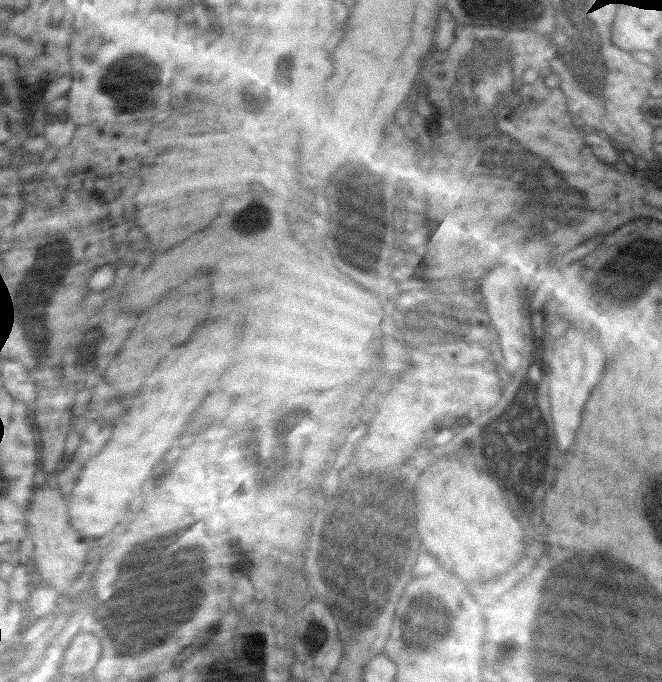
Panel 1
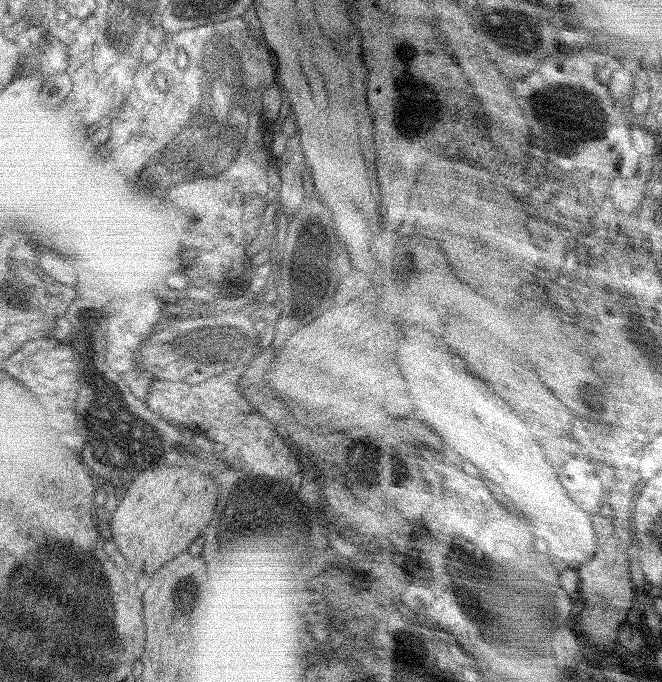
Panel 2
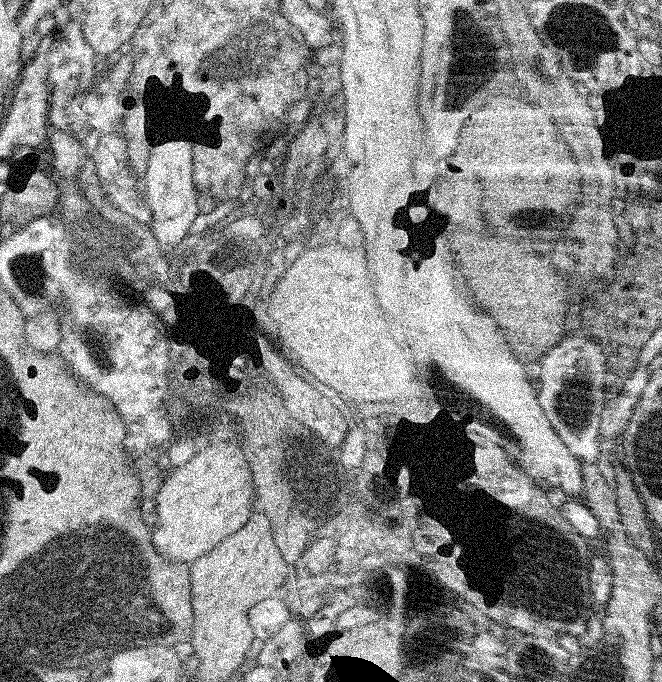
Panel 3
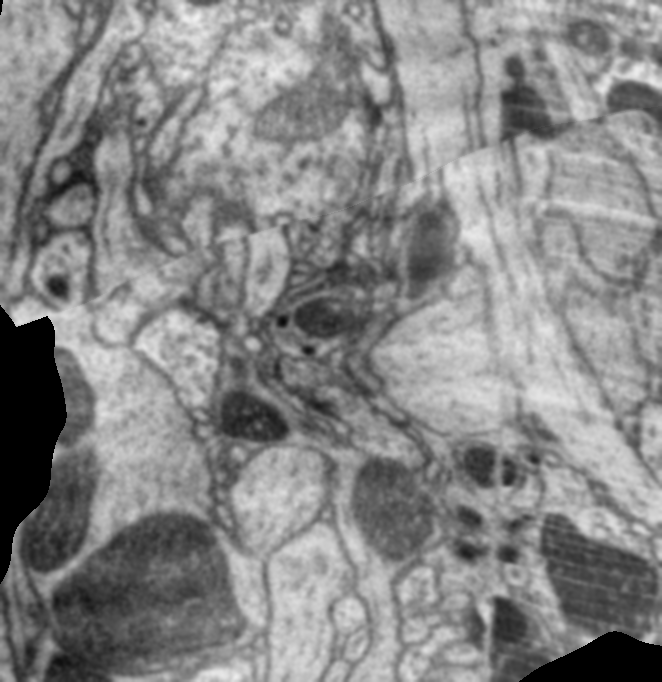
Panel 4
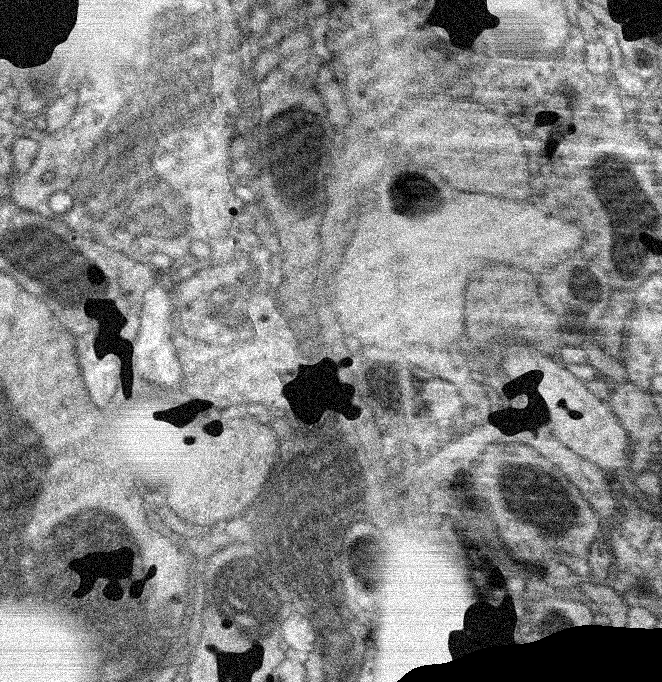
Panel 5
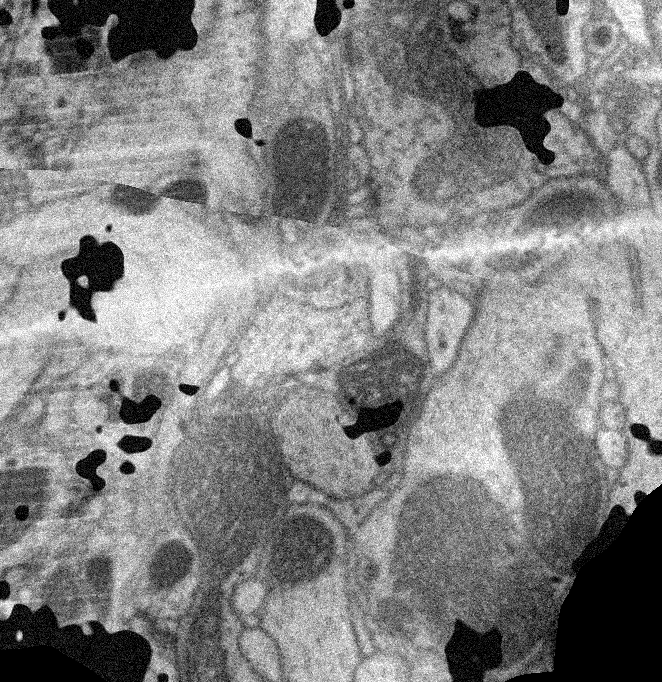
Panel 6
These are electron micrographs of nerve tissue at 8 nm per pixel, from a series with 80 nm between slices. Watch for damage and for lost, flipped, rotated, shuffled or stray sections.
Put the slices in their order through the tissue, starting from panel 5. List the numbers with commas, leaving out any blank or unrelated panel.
5, 6, 1, 2, 4, 3

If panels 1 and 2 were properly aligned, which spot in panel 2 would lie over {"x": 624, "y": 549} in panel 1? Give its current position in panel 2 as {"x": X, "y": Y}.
{"x": 29, "y": 528}

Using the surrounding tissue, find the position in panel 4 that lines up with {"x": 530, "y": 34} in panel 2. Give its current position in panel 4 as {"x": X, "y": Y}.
{"x": 608, "y": 42}

